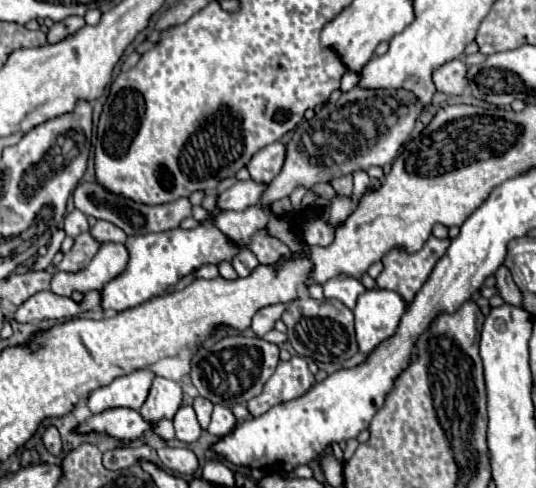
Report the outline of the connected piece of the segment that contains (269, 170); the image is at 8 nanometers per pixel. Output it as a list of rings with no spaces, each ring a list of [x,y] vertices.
[[[274,142],[274,144],[268,144],[266,148],[258,150],[248,164],[252,180],[272,182],[274,176],[278,176],[278,172],[282,170],[284,158],[286,158],[286,144],[282,144],[282,142]]]

